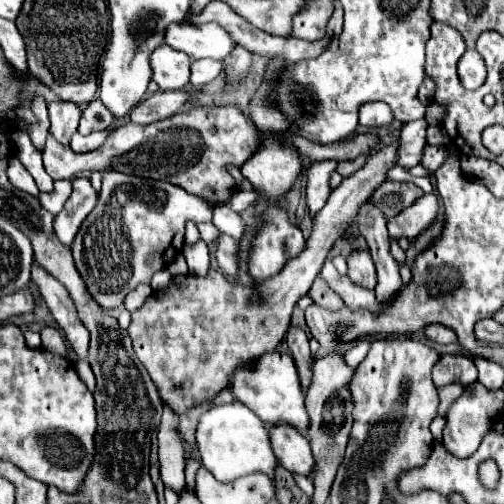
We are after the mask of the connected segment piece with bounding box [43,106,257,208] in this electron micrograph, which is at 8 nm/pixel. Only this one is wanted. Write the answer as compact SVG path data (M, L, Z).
M223 106L193 108L149 126L127 122L113 130L101 148L85 154L77 154L49 136L43 150L43 164L53 180L71 178L77 172L119 170L121 174L171 182L185 188L189 194L207 200L209 206L215 208L227 202L235 192L235 182L225 172L225 166L241 166L257 150L257 134L247 118L247 112L241 112L235 106Z

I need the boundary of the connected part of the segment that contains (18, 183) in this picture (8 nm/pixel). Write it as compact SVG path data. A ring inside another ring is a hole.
M17 156L11 158L9 162L9 168L7 168L7 176L9 176L9 182L17 188L17 190L23 190L31 196L39 196L39 190L37 190L37 184L33 180L33 176L27 172L27 168L19 162Z

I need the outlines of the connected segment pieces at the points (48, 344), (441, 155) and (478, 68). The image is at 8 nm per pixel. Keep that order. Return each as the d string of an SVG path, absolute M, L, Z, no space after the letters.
M45 326L41 330L41 340L43 340L43 350L49 350L51 354L63 354L63 350L67 348L63 334L53 326Z
M427 144L423 150L423 158L421 158L421 166L427 170L427 176L431 176L447 160L447 156L449 156L449 152L445 146Z
M467 50L459 60L459 80L467 90L475 90L485 82L485 62L477 50Z

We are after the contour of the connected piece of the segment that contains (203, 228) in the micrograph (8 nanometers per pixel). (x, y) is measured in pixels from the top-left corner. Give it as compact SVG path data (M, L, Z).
M197 224L197 228L199 228L199 234L201 234L201 240L207 242L209 248L213 248L213 244L219 236L219 230L213 224Z

